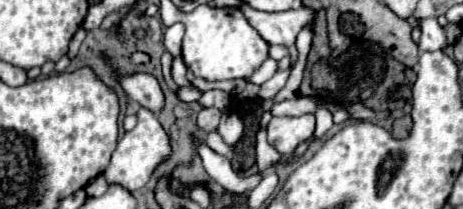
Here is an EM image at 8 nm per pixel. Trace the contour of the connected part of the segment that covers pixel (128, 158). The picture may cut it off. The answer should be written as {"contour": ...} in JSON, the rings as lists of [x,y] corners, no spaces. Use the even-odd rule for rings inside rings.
{"contour":[[[141,108],[137,112],[137,126],[131,132],[125,132],[125,136],[119,140],[117,150],[113,152],[111,164],[107,166],[103,176],[105,176],[107,184],[121,184],[129,192],[135,192],[149,182],[155,168],[161,162],[165,162],[169,156],[171,156],[171,144],[169,144],[167,132],[163,130],[163,126],[159,124],[159,120],[153,112]]]}

